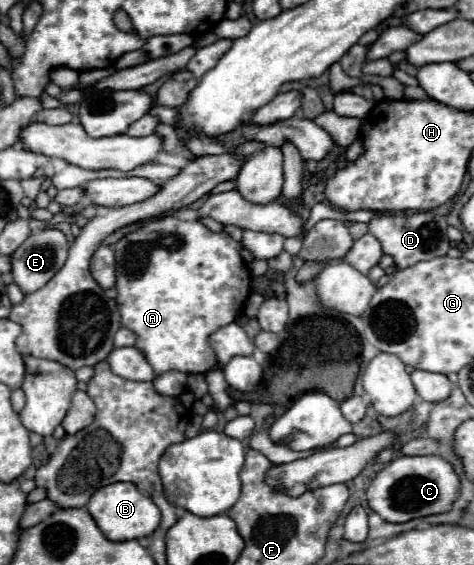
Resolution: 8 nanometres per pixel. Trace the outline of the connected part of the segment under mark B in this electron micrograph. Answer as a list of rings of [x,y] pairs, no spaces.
[[[111,483],[107,487],[97,489],[87,503],[87,511],[95,519],[103,535],[111,541],[129,541],[147,537],[157,529],[161,519],[157,505],[145,493],[141,493],[133,483]]]

